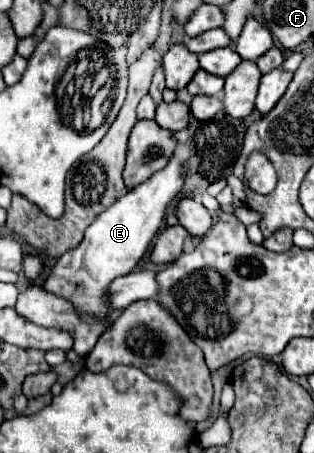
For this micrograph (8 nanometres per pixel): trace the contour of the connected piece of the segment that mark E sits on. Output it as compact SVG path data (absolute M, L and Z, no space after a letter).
M175 158L167 164L167 168L159 170L147 182L129 190L127 196L119 198L113 206L101 212L93 224L87 228L83 242L67 250L57 264L47 274L43 288L69 300L83 314L91 314L95 318L103 318L109 314L109 284L117 276L129 274L137 262L143 258L151 240L159 232L159 226L165 218L167 204L179 194L183 186L183 168Z

